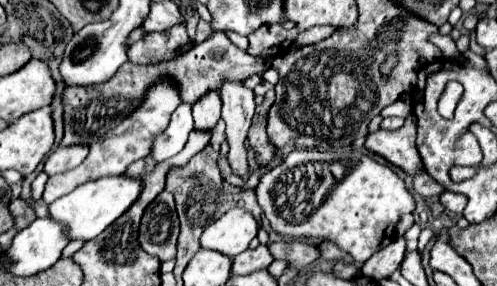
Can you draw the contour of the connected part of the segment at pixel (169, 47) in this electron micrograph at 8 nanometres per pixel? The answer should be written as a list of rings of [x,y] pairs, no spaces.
[[[180,22],[166,32],[148,32],[128,50],[128,60],[134,64],[148,64],[158,60],[172,60],[174,52],[184,44],[190,42],[186,34],[186,24]]]

